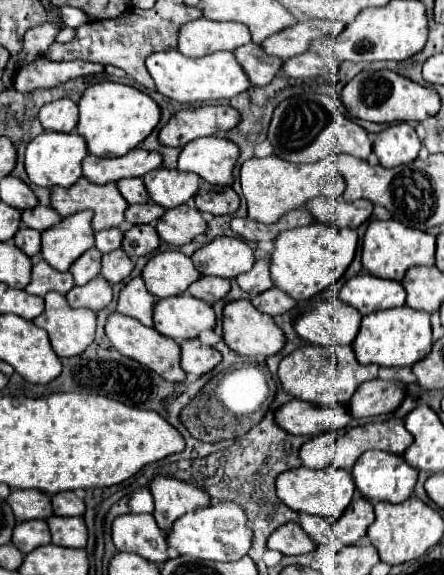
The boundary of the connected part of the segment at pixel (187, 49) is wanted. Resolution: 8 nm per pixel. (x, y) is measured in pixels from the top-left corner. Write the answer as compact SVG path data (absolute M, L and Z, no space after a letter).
M192 20L182 26L178 36L178 50L184 56L206 56L218 50L236 50L250 42L250 30L240 22Z

